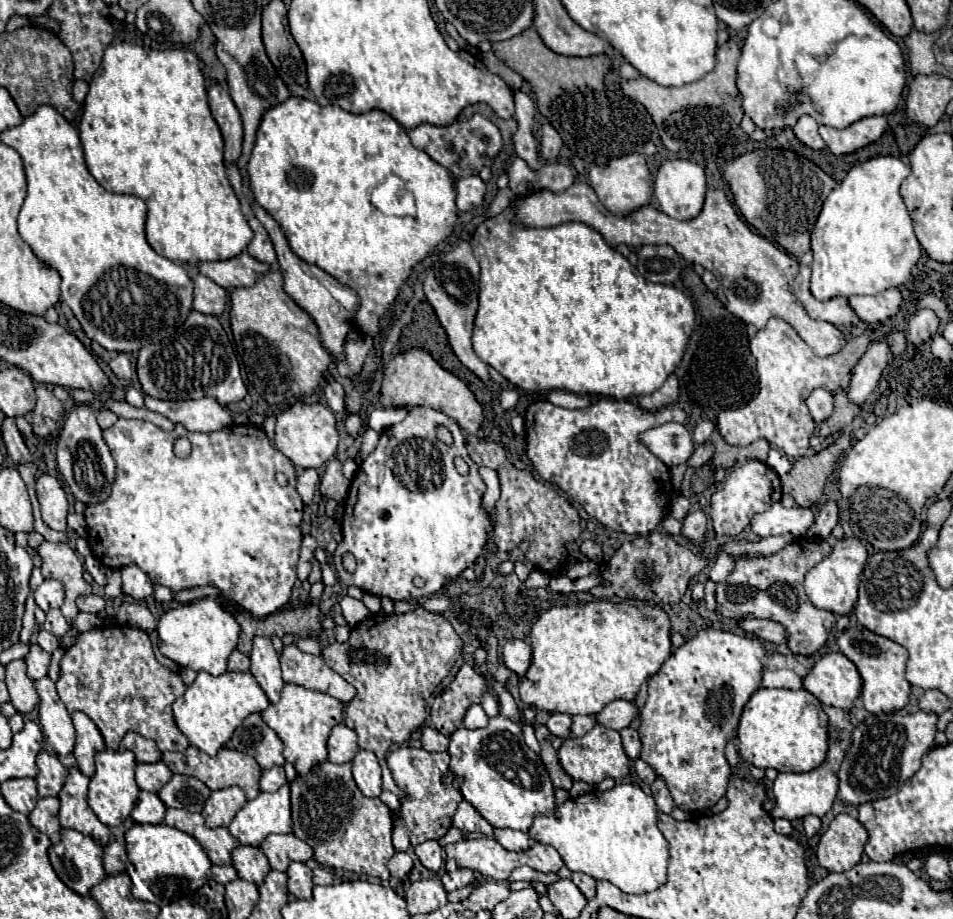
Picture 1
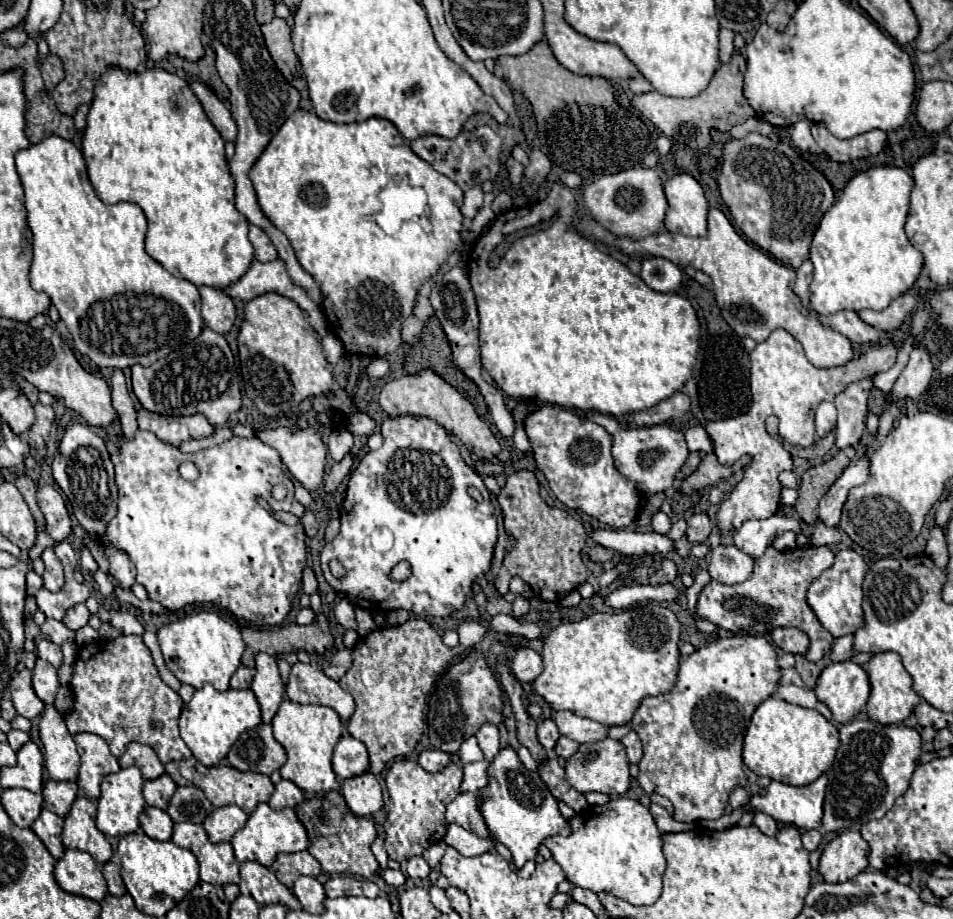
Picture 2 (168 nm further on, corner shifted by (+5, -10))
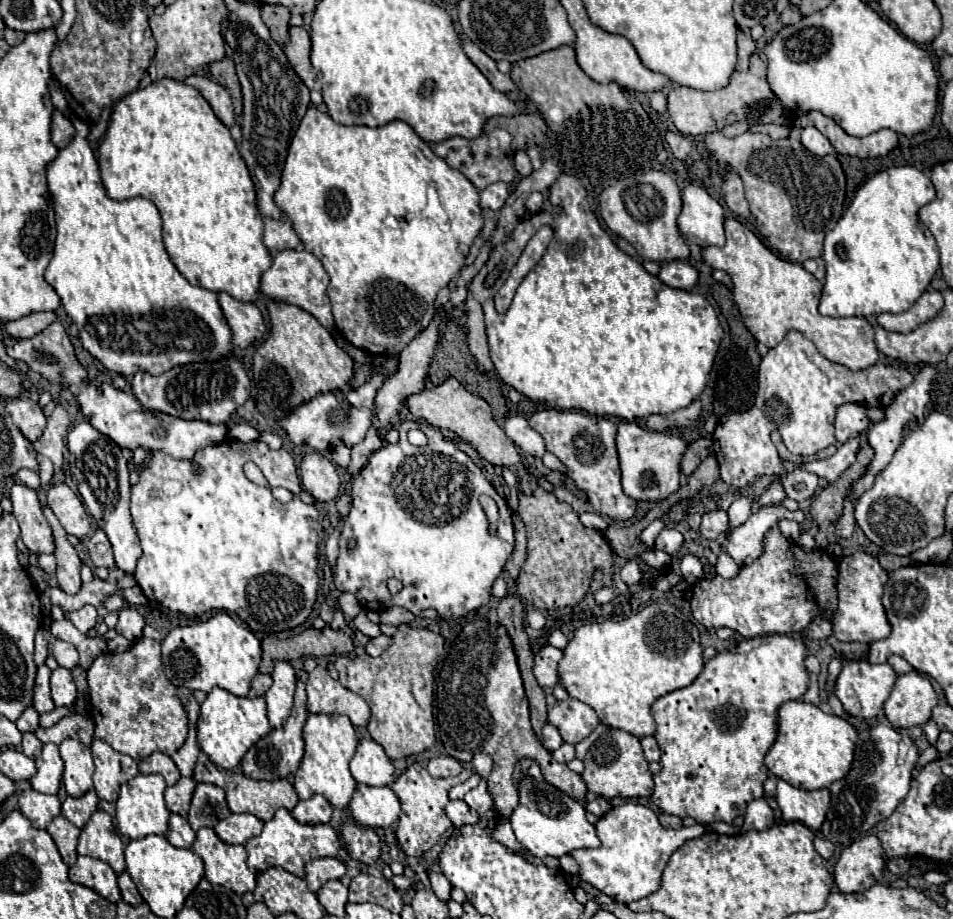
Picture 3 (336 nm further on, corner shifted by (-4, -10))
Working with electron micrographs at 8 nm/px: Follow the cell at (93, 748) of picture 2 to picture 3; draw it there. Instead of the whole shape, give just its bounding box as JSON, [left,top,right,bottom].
[91,738,139,802]

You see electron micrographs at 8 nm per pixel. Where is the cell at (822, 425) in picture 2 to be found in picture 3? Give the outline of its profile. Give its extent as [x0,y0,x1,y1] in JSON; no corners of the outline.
[835,404,869,444]

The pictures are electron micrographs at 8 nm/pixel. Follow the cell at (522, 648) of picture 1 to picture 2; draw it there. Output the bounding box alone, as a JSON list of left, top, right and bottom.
[512,648,544,684]

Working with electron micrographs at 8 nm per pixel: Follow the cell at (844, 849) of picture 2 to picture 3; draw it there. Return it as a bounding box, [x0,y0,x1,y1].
[833,834,885,892]

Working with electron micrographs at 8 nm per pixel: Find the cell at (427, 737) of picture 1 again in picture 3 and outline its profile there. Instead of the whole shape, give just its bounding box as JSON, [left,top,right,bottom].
[427,756,461,778]

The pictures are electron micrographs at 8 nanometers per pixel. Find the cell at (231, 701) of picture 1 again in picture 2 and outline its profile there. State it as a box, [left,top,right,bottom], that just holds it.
[180,684,260,766]

